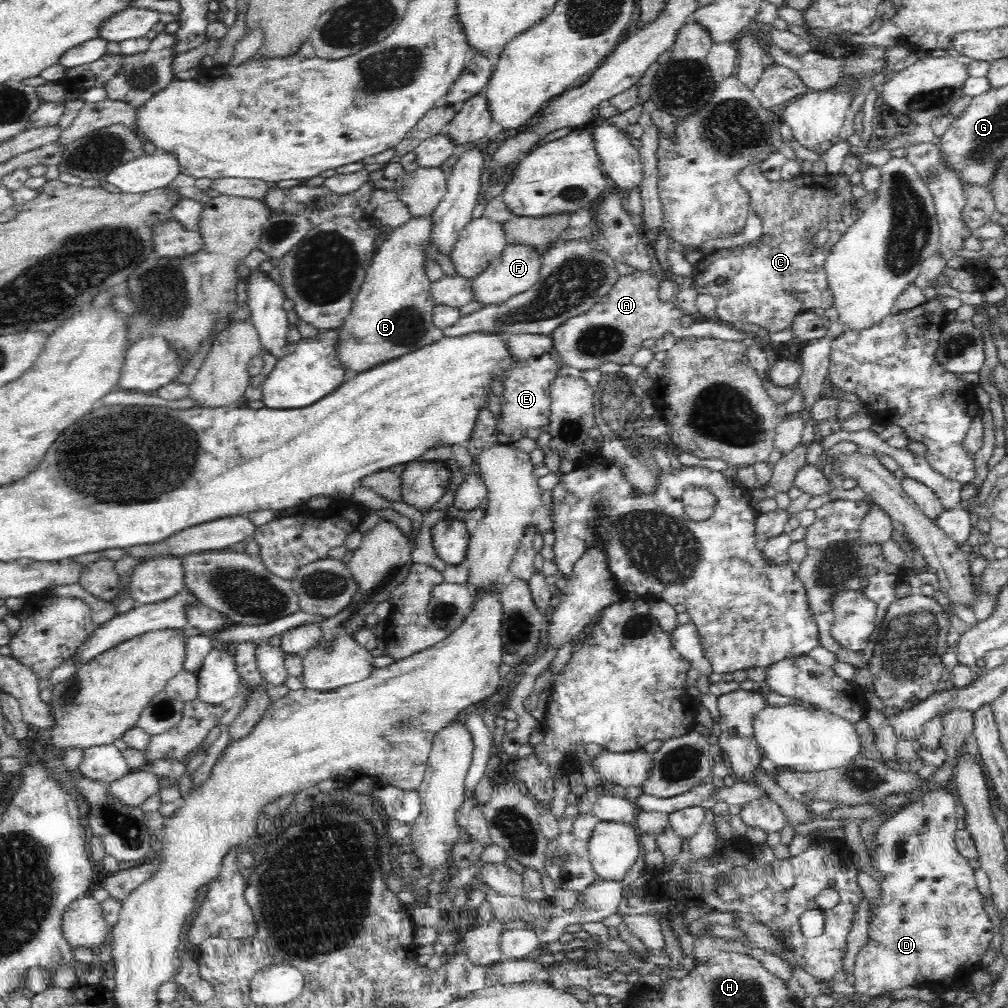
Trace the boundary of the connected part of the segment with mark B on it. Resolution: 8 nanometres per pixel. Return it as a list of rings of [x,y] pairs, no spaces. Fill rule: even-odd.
[[[432,213],[412,216],[402,226],[393,228],[378,246],[373,262],[365,272],[362,288],[352,304],[351,314],[340,327],[339,356],[348,372],[361,373],[442,340],[443,330],[433,323],[433,308],[437,304],[431,295],[433,282],[426,276],[426,252],[434,245],[434,225]]]

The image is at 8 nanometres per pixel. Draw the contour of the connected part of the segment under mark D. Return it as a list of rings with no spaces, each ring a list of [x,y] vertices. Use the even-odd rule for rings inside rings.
[[[944,785],[936,792],[924,793],[910,806],[888,816],[875,828],[869,846],[871,865],[884,880],[878,881],[879,897],[869,909],[866,944],[856,954],[853,974],[858,994],[873,998],[908,986],[923,988],[926,984],[936,984],[936,988],[944,988],[944,991],[956,991],[964,986],[966,980],[971,980],[960,976],[972,976],[981,970],[981,959],[996,933],[992,920],[984,911],[982,894],[976,887],[975,869],[956,848],[957,799],[957,795]]]

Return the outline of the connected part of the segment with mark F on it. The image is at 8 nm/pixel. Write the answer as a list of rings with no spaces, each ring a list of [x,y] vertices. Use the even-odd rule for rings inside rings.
[[[510,243],[505,246],[503,254],[490,262],[488,268],[471,279],[474,300],[486,305],[500,304],[511,296],[525,293],[540,278],[543,254],[535,246],[524,243]]]

